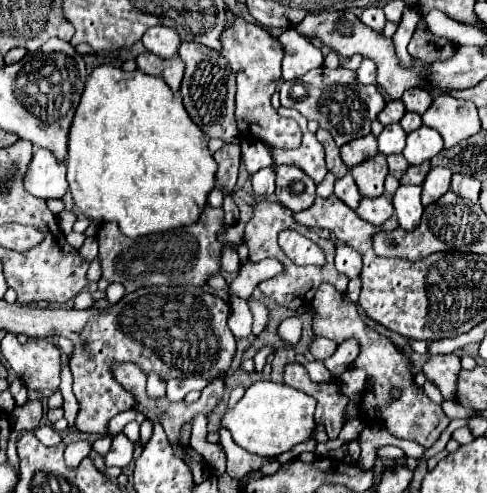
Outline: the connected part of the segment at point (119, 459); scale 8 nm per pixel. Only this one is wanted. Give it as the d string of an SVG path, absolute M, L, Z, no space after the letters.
M119 433L115 439L113 439L113 445L111 445L111 451L105 455L105 465L107 467L127 467L133 459L133 443L123 435Z

